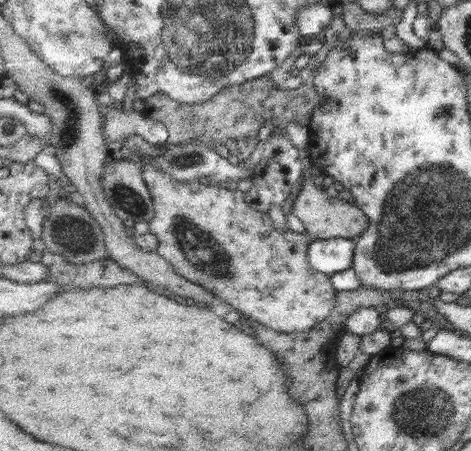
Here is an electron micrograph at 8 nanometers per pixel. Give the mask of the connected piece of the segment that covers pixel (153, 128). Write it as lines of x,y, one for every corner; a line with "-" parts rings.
118,105
106,107
103,111
105,136
112,147
134,134
154,145
164,145
169,141
169,128
165,123
148,117
145,112
123,111

